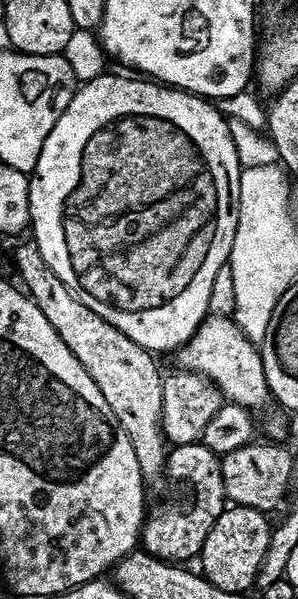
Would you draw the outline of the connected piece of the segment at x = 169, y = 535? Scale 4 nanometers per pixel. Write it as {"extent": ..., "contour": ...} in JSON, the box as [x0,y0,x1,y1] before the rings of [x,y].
{"extent":[141,440,226,564],"contour":[[[201,440],[183,446],[174,446],[166,457],[165,477],[182,478],[182,491],[178,498],[158,502],[149,507],[142,523],[141,549],[153,558],[175,564],[189,563],[189,558],[197,559],[202,552],[212,524],[226,509],[226,489],[222,475],[222,459],[212,452]]]}

